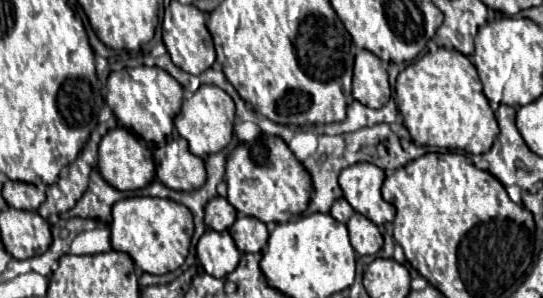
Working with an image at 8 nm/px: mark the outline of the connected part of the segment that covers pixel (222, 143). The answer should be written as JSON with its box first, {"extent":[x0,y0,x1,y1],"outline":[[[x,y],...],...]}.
{"extent":[174,84,234,158],"outline":[[[202,84],[190,98],[184,100],[182,110],[174,118],[174,126],[180,132],[180,136],[188,140],[190,152],[200,158],[206,158],[214,152],[220,152],[230,142],[234,126],[234,102],[222,88]]]}

